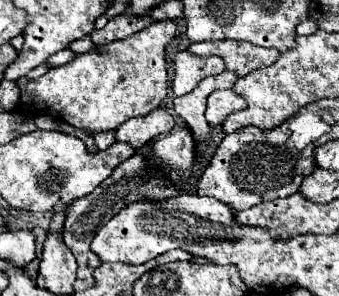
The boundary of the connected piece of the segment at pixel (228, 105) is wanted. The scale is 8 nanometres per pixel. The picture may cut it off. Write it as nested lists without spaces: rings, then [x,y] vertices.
[[[225,89],[225,91],[215,91],[209,95],[209,101],[207,101],[207,111],[205,111],[205,117],[209,121],[209,125],[223,125],[223,121],[235,113],[235,111],[241,111],[241,109],[247,109],[247,103],[241,95],[237,95],[235,91],[231,89]]]

